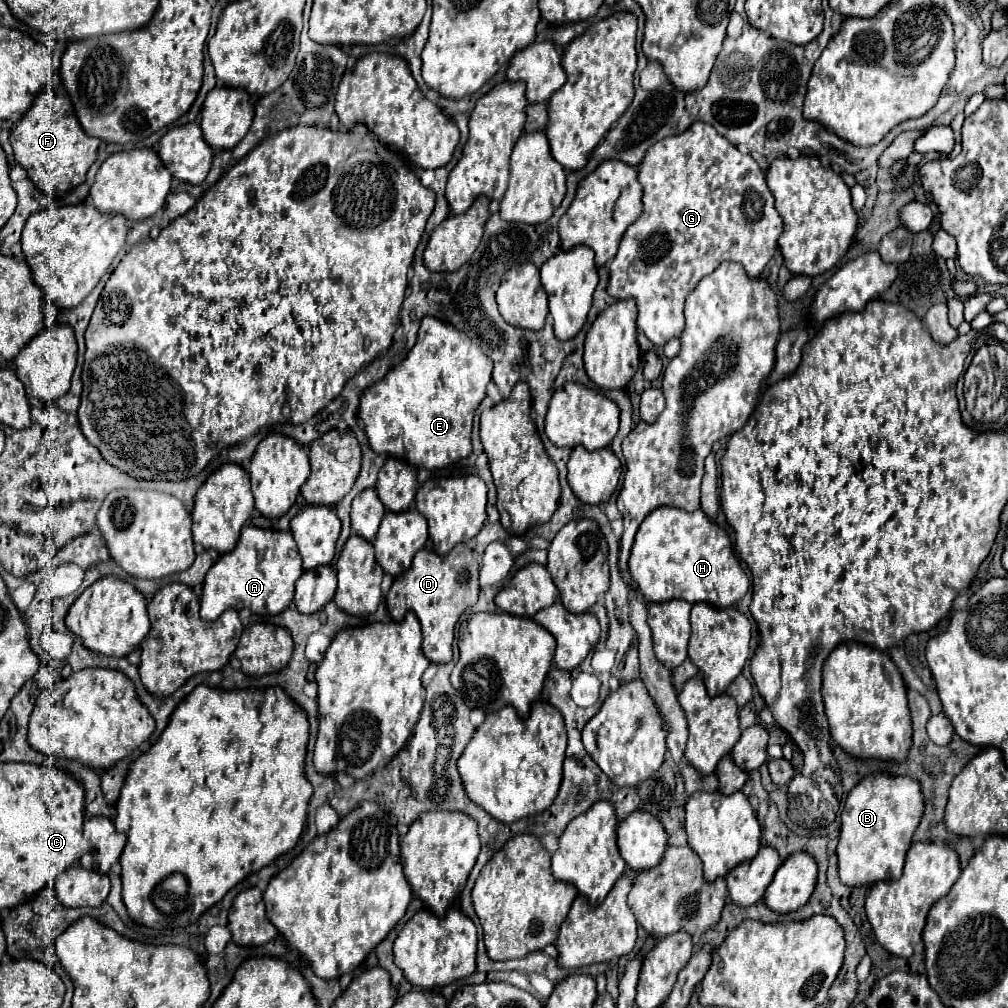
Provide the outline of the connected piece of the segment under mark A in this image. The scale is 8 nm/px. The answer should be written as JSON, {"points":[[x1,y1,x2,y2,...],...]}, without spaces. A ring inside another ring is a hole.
{"points":[[247,525,241,531,237,547,231,553,221,555,205,575,201,619,215,621,227,609,249,609,257,615,277,615,291,605,295,581,301,577,301,573,303,565,299,559,299,549,291,533]]}

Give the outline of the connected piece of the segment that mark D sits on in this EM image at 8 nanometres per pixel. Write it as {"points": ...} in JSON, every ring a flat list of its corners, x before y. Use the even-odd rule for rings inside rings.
{"points":[[459,543,447,555,421,549,411,567,395,577,385,603,395,621,401,621,407,609,415,611,423,629,423,653,429,663,449,663,453,659,453,637,459,617,477,603,479,597,479,563,477,555,465,543]]}

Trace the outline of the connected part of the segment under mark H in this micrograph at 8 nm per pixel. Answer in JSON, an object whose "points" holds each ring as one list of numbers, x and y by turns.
{"points":[[657,507,641,523,629,555,629,573,645,601,661,603,683,599,687,603,711,603,733,607,747,591,749,579,733,555,727,533,701,509,695,513,675,507]]}

